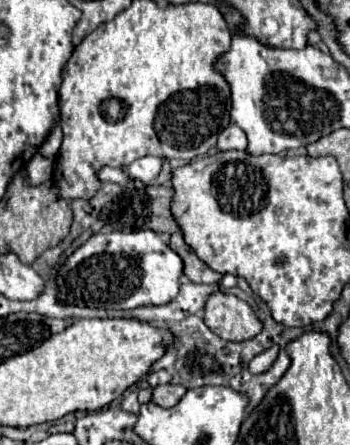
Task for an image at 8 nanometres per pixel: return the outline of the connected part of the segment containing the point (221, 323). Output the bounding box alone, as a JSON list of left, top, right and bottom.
[204,291,262,341]

